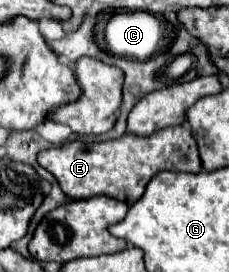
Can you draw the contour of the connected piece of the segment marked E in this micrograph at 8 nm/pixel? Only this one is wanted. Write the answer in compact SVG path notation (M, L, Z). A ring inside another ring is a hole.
M172 126L158 130L150 136L124 134L108 142L66 142L64 146L42 150L38 154L40 166L52 172L62 192L74 200L92 196L110 196L128 206L138 202L146 190L146 184L158 172L200 172L202 160L198 156L198 144L188 126ZM190 140L190 144L188 144Z

